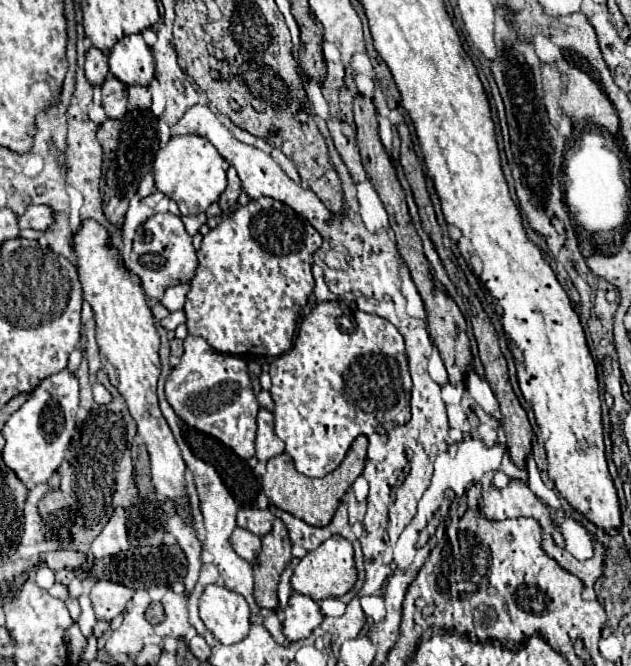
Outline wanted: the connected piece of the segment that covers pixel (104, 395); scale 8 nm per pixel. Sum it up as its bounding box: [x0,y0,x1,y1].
[93,384,111,404]

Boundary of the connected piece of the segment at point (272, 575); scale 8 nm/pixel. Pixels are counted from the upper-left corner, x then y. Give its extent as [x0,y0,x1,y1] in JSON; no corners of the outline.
[253,518,291,610]

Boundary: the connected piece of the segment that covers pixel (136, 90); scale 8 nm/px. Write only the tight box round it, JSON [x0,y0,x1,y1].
[129,86,151,110]

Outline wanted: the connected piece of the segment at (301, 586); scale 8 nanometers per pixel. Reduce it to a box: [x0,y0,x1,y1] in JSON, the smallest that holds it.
[291,536,357,600]

